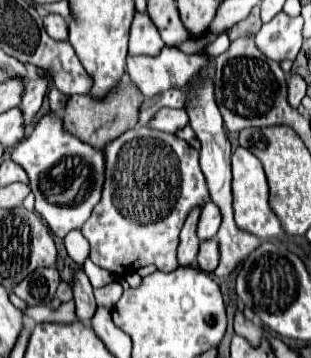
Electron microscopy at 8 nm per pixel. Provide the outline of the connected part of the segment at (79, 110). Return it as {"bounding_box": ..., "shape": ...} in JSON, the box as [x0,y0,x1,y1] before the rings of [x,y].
{"bounding_box":[62,82,144,150],"shape":[[[120,82],[104,100],[94,100],[88,94],[70,96],[66,102],[66,108],[64,108],[62,122],[64,122],[64,128],[72,136],[80,138],[84,144],[90,144],[90,146],[96,146],[98,150],[102,150],[108,142],[112,142],[114,138],[118,138],[120,134],[124,134],[126,130],[136,126],[138,106],[142,104],[142,100],[144,100],[144,96],[132,82],[128,82],[128,84]]]}

